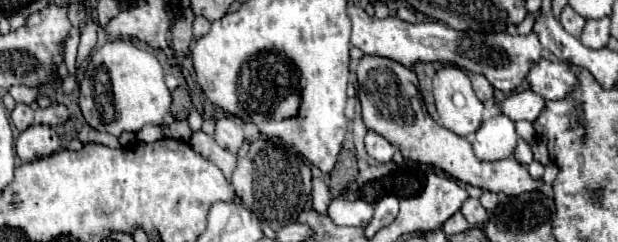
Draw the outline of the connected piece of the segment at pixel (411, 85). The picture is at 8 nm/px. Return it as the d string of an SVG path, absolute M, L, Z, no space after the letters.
M362 56L356 76L360 84L358 98L362 104L364 126L372 132L382 134L394 148L402 152L406 160L438 166L464 184L478 186L496 194L502 192L506 196L518 196L530 190L540 190L542 180L532 178L518 160L504 158L498 162L482 162L474 156L472 144L466 138L436 124L426 112L426 104L418 92L418 78L414 70L390 58L380 60L378 56Z

